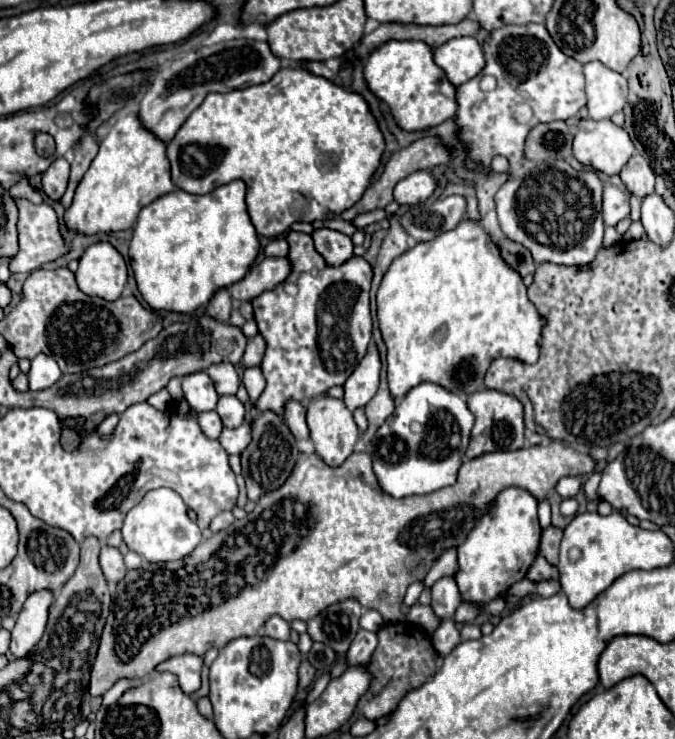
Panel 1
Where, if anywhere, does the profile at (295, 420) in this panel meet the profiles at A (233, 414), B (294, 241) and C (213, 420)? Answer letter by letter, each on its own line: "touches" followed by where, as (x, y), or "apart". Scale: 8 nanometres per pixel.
A: apart
B: touches (293, 399)
C: apart

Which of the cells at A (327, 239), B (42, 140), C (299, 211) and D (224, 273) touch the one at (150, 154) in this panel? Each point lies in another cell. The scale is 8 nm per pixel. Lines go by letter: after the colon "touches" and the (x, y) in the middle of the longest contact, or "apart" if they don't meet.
A: apart
B: apart
C: touches (169, 167)
D: touches (152, 202)

